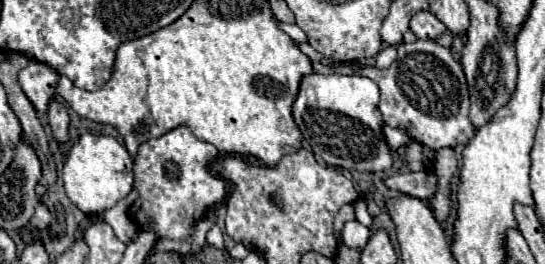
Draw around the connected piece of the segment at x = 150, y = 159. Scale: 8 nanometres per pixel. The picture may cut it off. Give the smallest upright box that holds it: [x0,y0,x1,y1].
[131,126,227,240]

